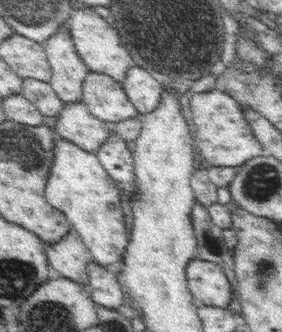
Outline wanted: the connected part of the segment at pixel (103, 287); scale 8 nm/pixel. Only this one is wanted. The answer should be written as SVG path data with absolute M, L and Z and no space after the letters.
M91 261L87 264L88 281L84 289L90 294L95 305L117 311L124 303L124 291L117 275L109 273L104 266Z

